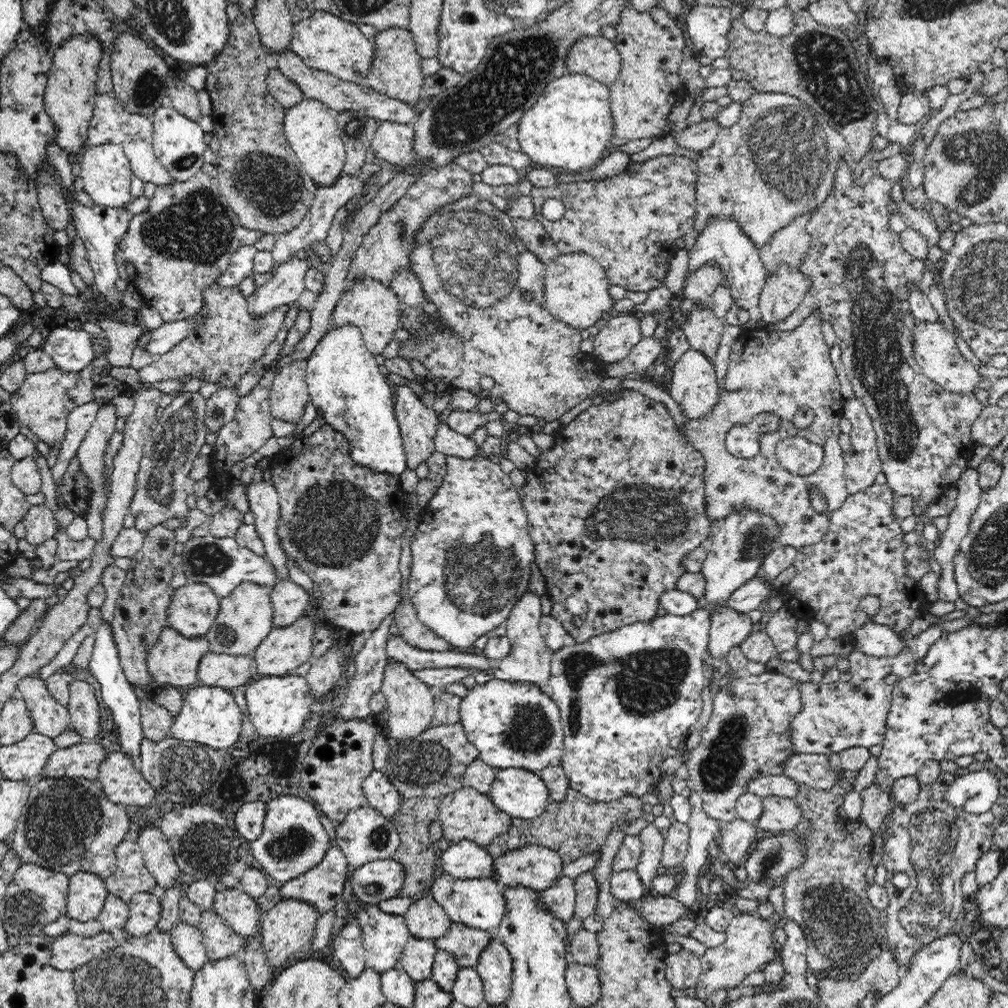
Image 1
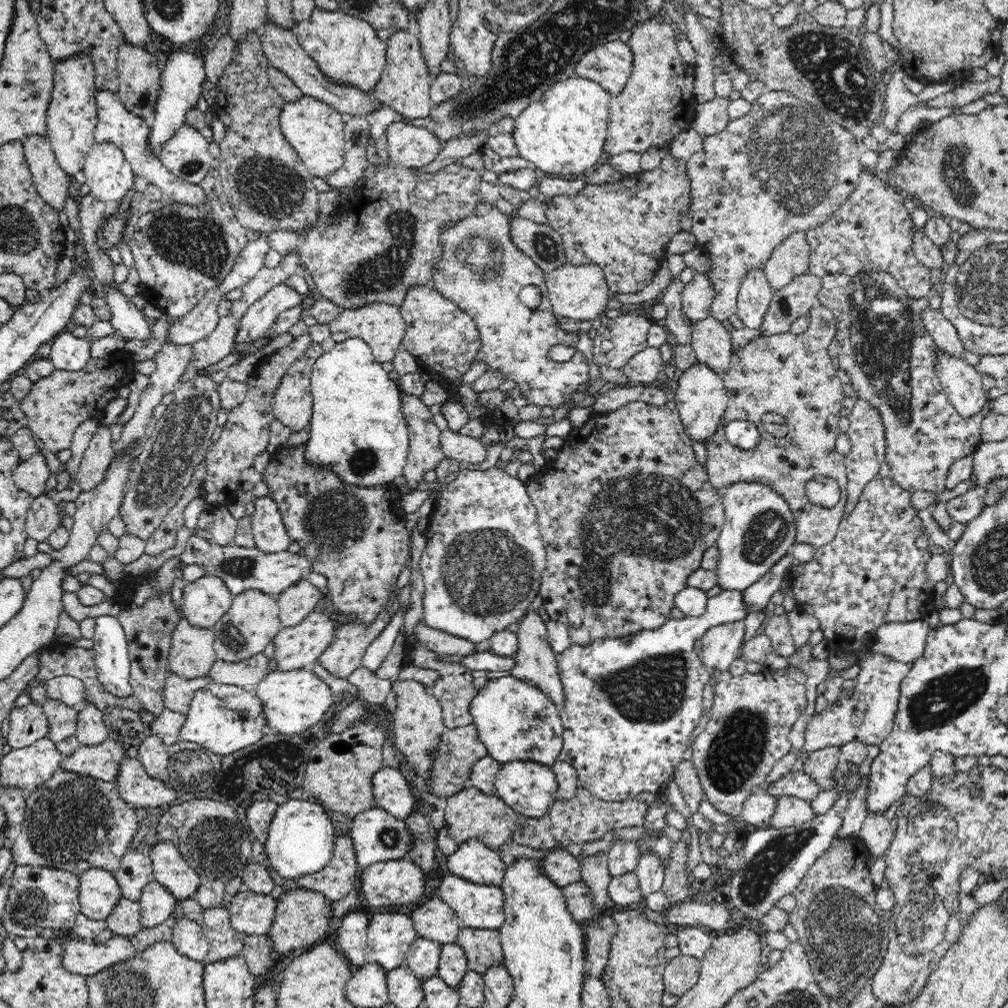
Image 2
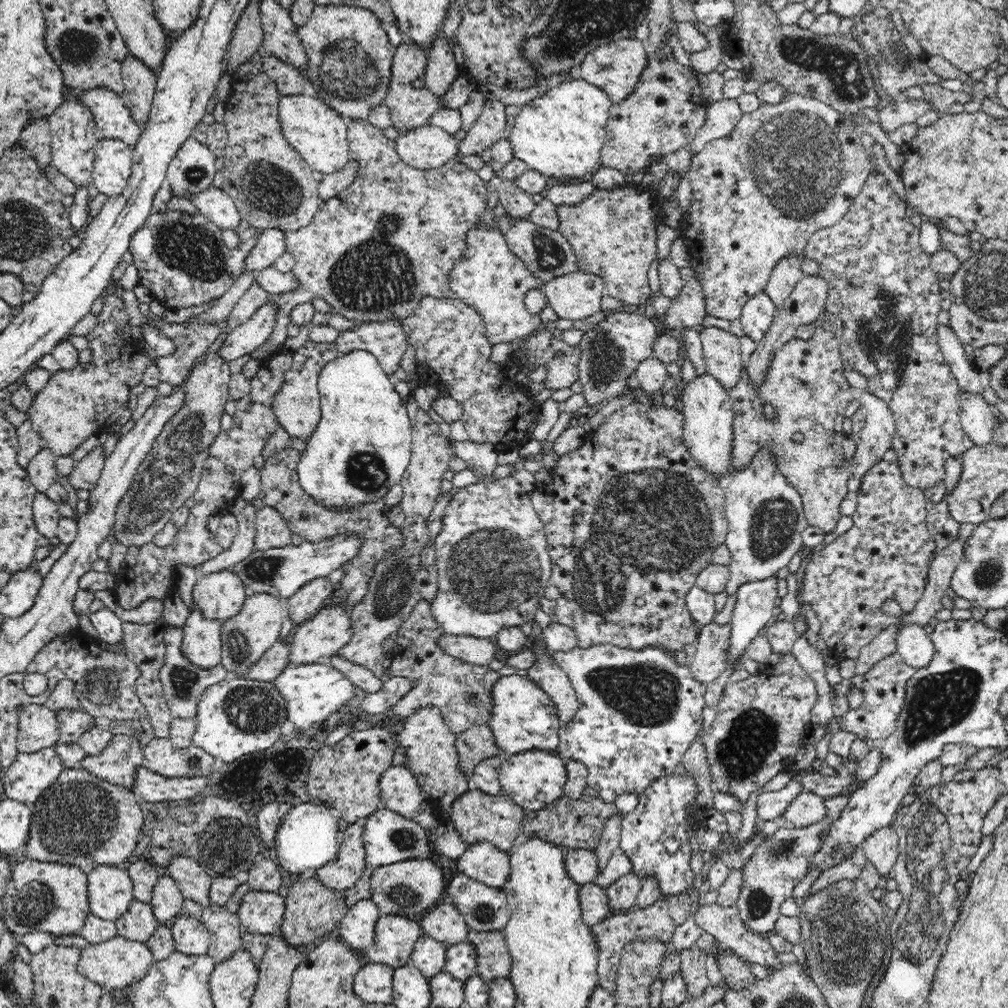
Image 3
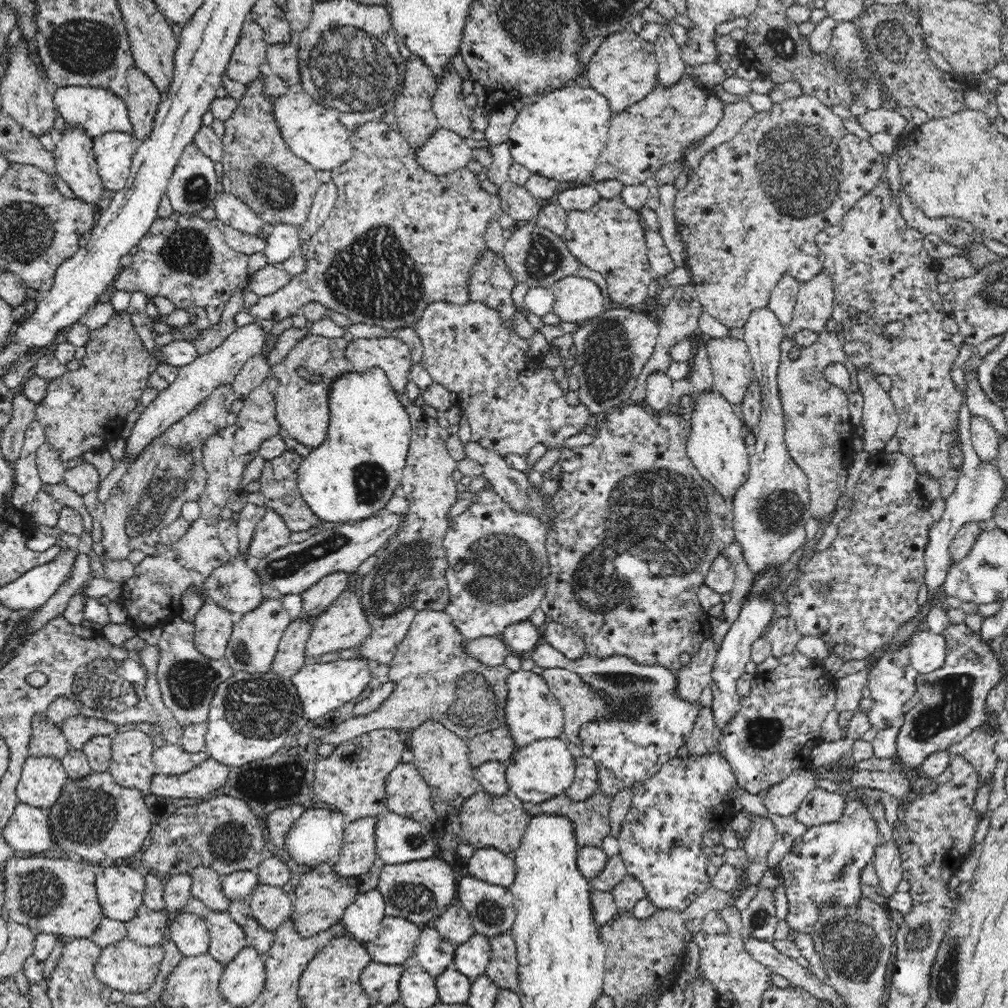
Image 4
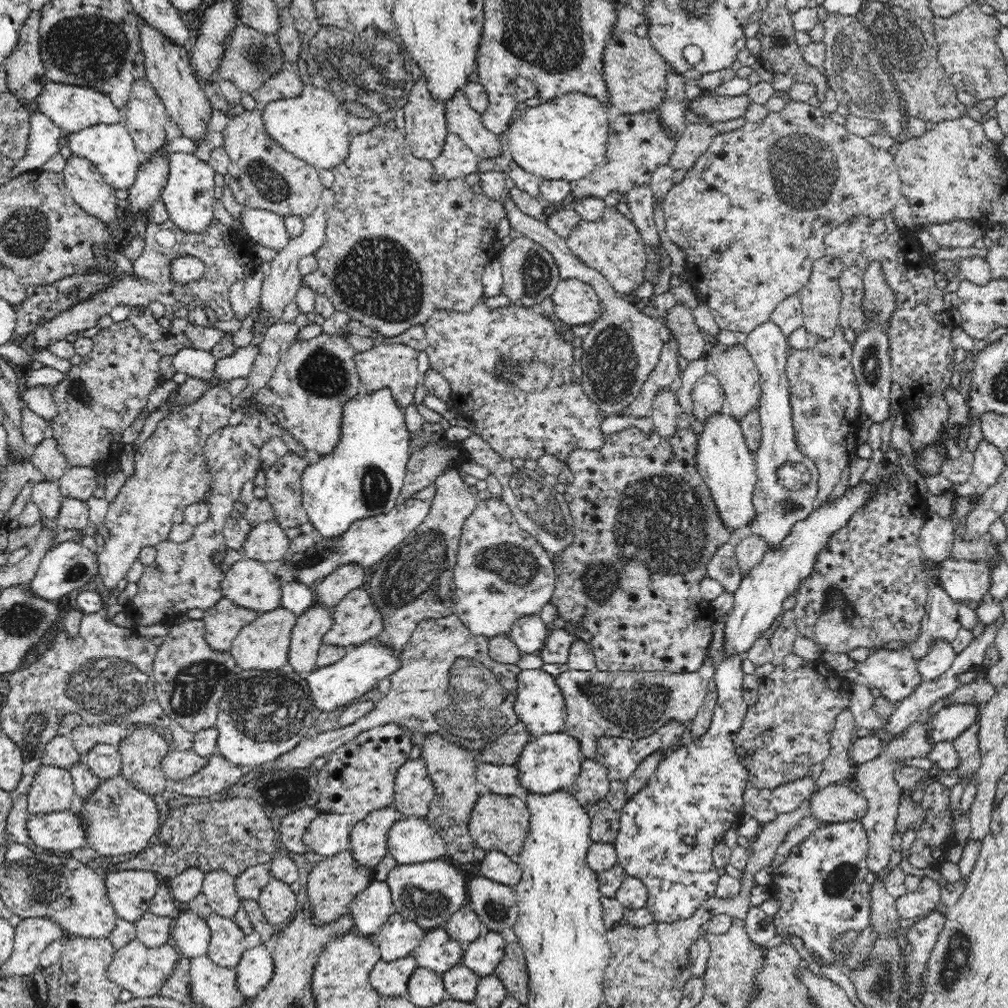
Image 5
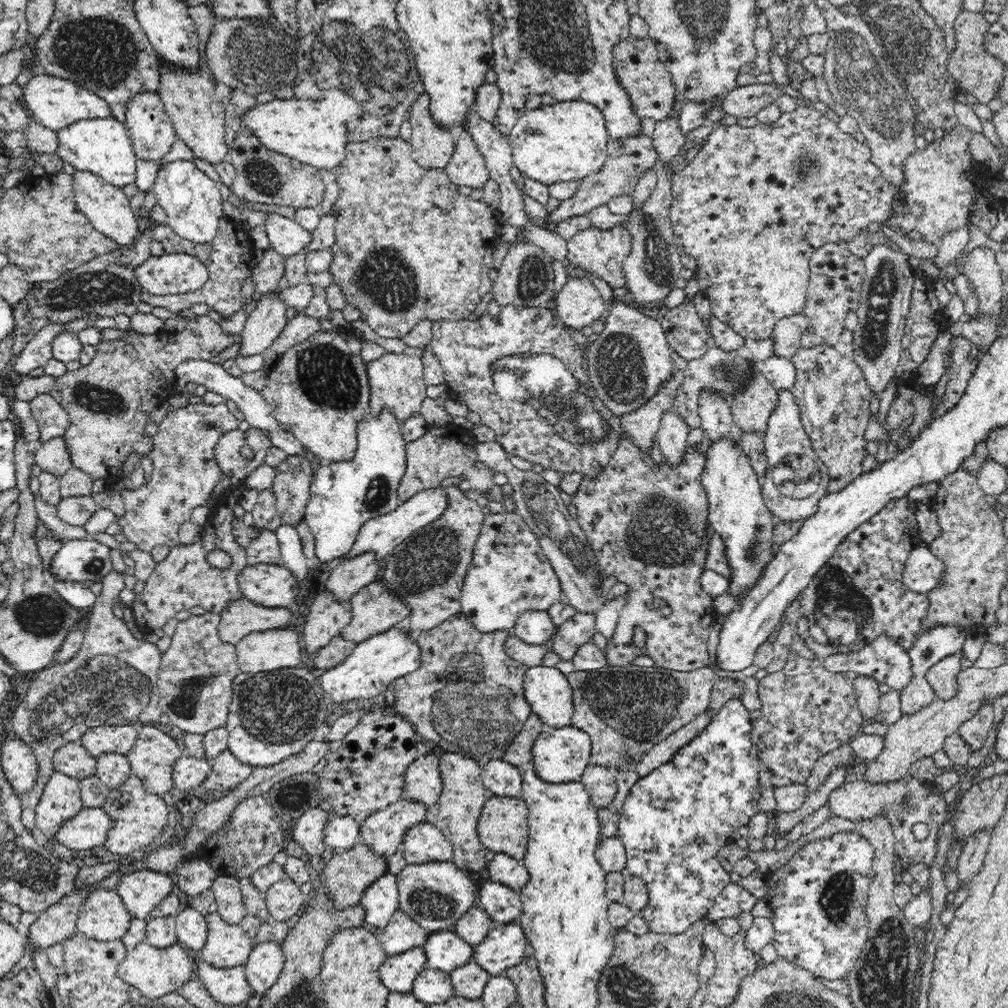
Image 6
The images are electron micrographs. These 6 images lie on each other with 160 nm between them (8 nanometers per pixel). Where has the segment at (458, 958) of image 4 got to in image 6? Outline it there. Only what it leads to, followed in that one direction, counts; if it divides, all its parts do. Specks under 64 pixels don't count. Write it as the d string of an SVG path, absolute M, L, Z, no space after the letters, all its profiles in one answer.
M517 923L499 924L486 935L486 938L473 947L473 959L491 976L502 975L516 966L531 953L531 944L524 929Z

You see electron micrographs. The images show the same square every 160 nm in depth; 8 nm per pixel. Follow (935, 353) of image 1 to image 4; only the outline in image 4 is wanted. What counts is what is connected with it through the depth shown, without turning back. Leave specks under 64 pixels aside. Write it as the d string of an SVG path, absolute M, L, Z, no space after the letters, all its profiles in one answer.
M971 417L971 440L976 454L984 463L995 463L1000 438L986 419Z

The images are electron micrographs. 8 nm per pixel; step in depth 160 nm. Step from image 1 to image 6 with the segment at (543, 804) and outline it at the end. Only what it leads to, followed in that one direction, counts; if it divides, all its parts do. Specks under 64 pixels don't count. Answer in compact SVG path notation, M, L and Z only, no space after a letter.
M546 725L544 731L535 740L532 754L534 754L532 762L536 769L536 775L542 780L552 784L578 782L590 765L591 738L587 732L572 725L562 728L552 728Z

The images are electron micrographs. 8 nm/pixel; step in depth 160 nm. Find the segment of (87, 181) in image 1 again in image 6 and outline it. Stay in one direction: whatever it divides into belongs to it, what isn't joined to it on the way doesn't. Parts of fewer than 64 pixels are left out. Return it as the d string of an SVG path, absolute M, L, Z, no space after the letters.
M112 116L84 118L56 130L60 159L78 172L90 172L107 184L124 187L135 182L137 157L133 150L125 123Z

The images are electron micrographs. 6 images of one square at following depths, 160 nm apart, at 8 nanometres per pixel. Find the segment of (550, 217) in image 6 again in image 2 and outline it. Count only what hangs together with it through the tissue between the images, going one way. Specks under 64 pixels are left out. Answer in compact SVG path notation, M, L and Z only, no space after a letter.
M646 18L644 23L638 22L632 30L629 45L634 55L633 69L621 93L611 98L609 104L609 122L607 128L604 156L638 152L642 154L650 148L666 148L670 142L692 128L695 106L698 104L694 96L695 73L682 61L677 49L674 30L661 18Z

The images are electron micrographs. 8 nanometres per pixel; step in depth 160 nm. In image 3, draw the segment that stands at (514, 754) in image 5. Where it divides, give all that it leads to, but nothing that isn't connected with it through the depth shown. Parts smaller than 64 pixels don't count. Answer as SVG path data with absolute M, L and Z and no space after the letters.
M486 725L473 726L467 731L461 732L455 742L460 755L460 771L471 777L474 768L482 760L490 758L503 758L501 750L496 744L492 729Z

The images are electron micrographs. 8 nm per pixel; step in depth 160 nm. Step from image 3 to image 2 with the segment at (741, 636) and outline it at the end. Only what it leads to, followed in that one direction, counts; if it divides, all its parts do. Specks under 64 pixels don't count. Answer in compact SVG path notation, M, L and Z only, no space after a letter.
M790 555L783 556L758 582L742 591L742 601L746 605L747 616L753 613L766 614L770 598L780 590L780 584L789 577L789 569L794 563Z

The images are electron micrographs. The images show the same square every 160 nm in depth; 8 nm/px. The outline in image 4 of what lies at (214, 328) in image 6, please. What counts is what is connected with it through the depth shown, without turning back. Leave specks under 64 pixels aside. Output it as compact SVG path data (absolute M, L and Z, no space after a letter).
M126 311L121 314L114 312L104 327L90 330L81 365L50 381L46 396L36 407L35 420L44 428L47 442L54 446L64 462L82 457L85 452L106 448L106 439L112 438L109 431L123 424L128 412L141 403L142 393L148 388L150 375L156 373L156 368L156 359L138 336L130 315Z

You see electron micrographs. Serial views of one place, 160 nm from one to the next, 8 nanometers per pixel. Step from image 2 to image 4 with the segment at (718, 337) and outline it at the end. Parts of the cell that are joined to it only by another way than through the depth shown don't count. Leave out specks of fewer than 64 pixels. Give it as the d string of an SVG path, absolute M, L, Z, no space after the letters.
M728 335L711 338L704 345L711 362L714 391L739 409L755 376L747 344Z

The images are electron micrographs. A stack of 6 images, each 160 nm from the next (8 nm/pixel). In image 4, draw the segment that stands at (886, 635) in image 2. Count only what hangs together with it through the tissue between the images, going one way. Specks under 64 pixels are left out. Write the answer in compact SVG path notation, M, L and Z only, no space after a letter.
M931 631L918 632L909 646L911 666L919 674L940 670L946 664L948 645L943 636Z

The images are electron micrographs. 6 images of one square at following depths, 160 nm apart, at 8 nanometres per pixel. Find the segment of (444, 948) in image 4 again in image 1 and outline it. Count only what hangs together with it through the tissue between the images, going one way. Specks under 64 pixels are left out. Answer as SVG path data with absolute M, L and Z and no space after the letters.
M412 937L406 943L398 967L404 969L416 983L430 979L438 949L435 941Z

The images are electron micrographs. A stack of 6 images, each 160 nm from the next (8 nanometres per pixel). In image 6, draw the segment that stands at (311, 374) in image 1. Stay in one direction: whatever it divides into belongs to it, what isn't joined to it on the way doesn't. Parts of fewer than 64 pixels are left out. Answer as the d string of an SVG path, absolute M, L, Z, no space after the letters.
M383 410L376 418L366 418L358 423L358 448L351 461L327 462L315 469L310 487L310 500L305 508L305 523L312 529L315 540L316 563L332 562L333 566L348 556L358 533L365 522L384 516L402 502L398 498L398 489L407 465L401 423L390 413Z

